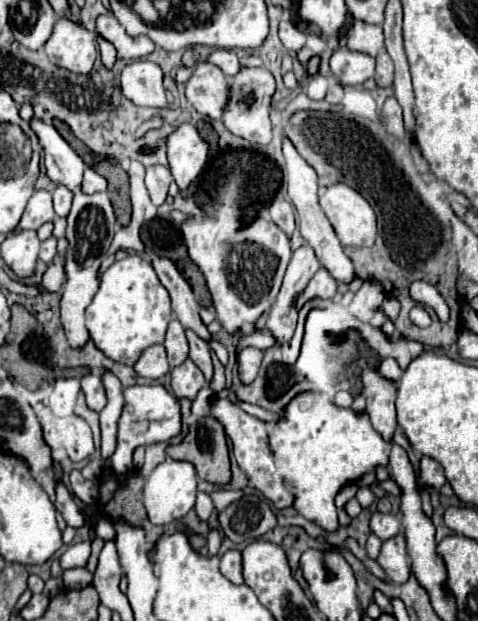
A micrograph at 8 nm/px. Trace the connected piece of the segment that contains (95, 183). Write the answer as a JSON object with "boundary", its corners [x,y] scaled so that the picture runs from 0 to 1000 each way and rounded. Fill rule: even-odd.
{"boundary":[[[178,272],[178,285],[174,285],[174,308],[178,311],[199,311],[199,308],[224,308],[224,291],[199,279],[195,272]]]}

